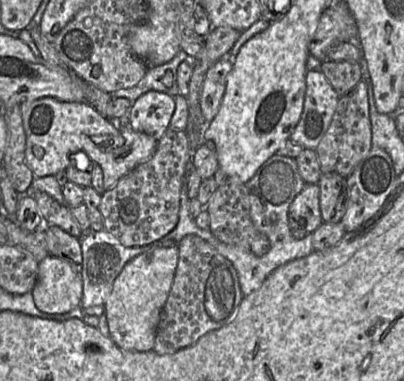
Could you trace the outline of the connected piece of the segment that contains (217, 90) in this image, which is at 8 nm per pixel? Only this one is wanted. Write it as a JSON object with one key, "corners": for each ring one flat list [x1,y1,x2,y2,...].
{"corners":[[230,55,222,57,205,74,200,107,202,115,208,124,219,111,226,90,227,77,233,68,234,58,230,57]]}

